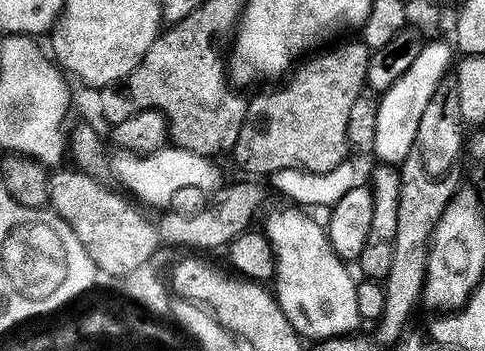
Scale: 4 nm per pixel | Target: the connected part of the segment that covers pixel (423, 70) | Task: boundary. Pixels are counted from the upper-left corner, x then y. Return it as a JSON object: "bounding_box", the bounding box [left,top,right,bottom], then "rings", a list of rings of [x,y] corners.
{"bounding_box":[371,42,455,165],"rings":[[[426,42],[407,71],[380,96],[371,151],[381,158],[378,160],[382,164],[399,165],[407,157],[407,152],[411,150],[411,141],[415,141],[415,129],[419,129],[419,117],[423,117],[423,109],[427,109],[427,101],[435,97],[435,93],[450,74],[453,55],[455,56],[454,48],[448,42],[439,42]]]}

